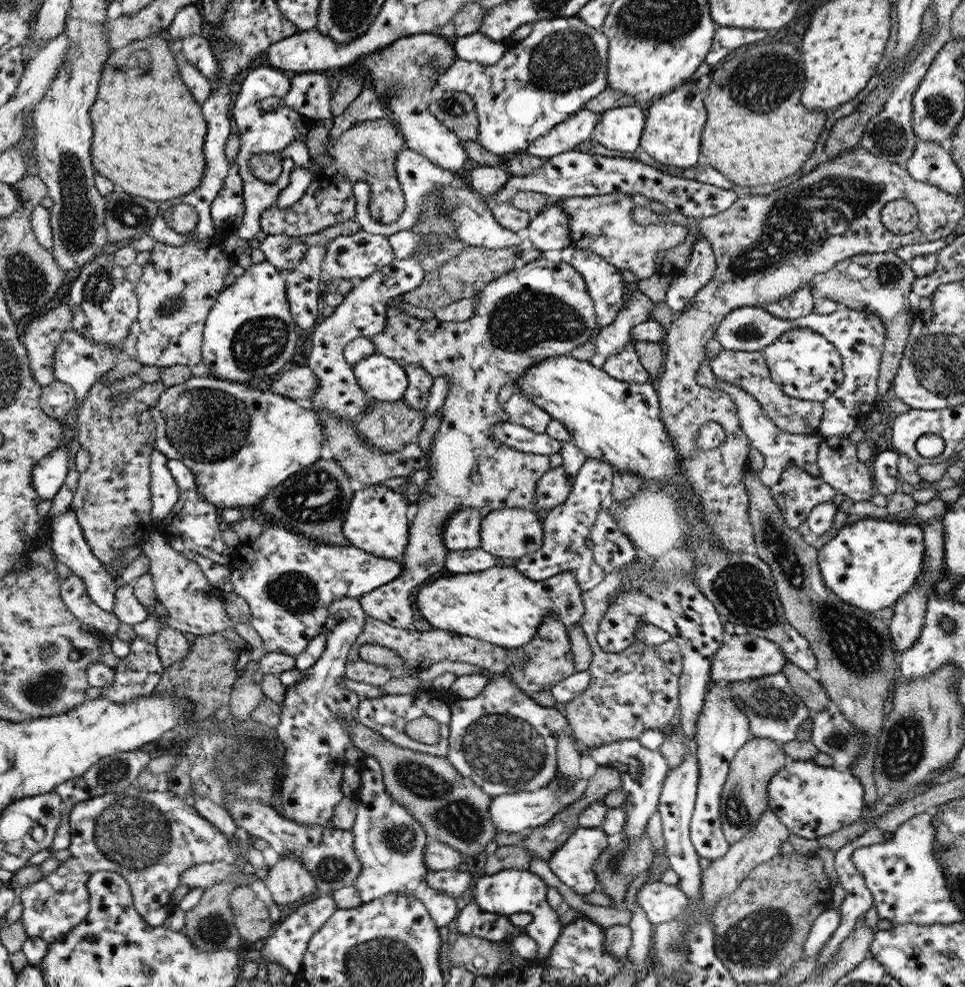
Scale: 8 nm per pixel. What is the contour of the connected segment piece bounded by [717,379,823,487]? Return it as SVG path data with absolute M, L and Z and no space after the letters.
M718 379L717 384L718 390L726 392L728 396L732 398L735 408L738 408L740 426L742 426L744 434L748 436L752 446L757 448L758 452L764 457L764 466L758 471L758 478L760 478L766 486L774 486L776 480L780 478L782 471L784 471L786 467L790 467L790 465L803 468L806 463L812 464L812 462L817 462L818 450L820 450L820 444L822 444L823 441L823 437L820 434L806 435L784 432L764 413L762 405L760 405L752 395L744 391L744 389Z

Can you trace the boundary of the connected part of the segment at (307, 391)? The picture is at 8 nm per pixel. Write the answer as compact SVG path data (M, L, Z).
M297 367L295 370L284 372L283 376L275 378L272 382L271 392L285 397L292 397L301 403L308 403L319 390L318 378L313 371L306 367Z

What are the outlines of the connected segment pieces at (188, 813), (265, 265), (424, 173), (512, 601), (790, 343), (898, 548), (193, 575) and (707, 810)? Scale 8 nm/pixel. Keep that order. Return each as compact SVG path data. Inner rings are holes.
M136 782L127 790L106 794L91 800L78 802L70 812L70 846L72 856L56 870L44 875L37 882L19 890L24 910L21 916L27 938L42 938L48 945L64 937L76 924L90 914L88 880L96 871L119 872L131 884L135 907L149 925L162 925L170 916L172 892L180 886L183 873L205 863L229 860L233 856L232 840L220 832L207 818L200 815L189 802L175 797L172 792L140 789Z
M266 260L254 264L215 301L203 332L202 363L210 370L210 376L236 383L248 383L254 378L267 380L272 378L272 374L280 374L284 364L290 362L298 352L300 331L295 322L292 322L290 302L286 300L286 284L279 272Z
M404 147L398 153L394 170L400 181L400 188L404 193L405 208L400 214L400 218L392 224L376 222L375 218L372 217L370 209L371 188L369 184L366 181L354 184L352 196L352 200L355 202L354 220L360 223L361 231L387 238L398 232L412 231L412 228L418 226L418 222L420 222L420 212L426 208L426 203L424 203L426 202L426 196L430 196L434 190L444 190L444 204L450 206L452 226L454 226L454 233L459 240L463 240L475 248L488 248L494 251L502 248L513 248L514 246L518 248L523 242L518 234L498 224L498 221L492 215L492 209L484 203L482 195L477 193L471 185L468 185L469 179L466 170L442 169L440 165L432 163L424 155L408 147Z
M498 565L488 568L486 572L480 571L476 574L447 573L442 574L442 576L437 575L434 581L426 584L418 592L416 603L423 618L430 623L431 627L512 649L530 642L546 616L556 614L560 620L566 623L567 628L580 625L582 614L584 614L581 593L578 582L576 582L576 576L570 570L550 576L546 580L532 580L516 567Z
M792 328L762 350L772 381L792 398L823 403L844 381L842 357L822 334L810 328Z
M864 518L854 524L843 524L834 538L827 540L826 544L817 549L817 553L818 566L829 590L832 590L842 602L848 602L870 614L879 614L882 608L896 604L904 594L908 594L914 588L914 584L926 568L926 547L919 522Z
M160 531L152 532L140 547L149 558L149 572L154 577L155 592L158 594L160 604L164 604L168 616L152 616L144 622L133 625L138 638L155 644L158 633L164 625L170 625L184 634L192 632L195 636L233 628L234 621L224 607L224 594L210 584L208 577L196 561L189 560L180 552L176 552Z
M732 683L716 684L711 690L708 690L706 698L704 698L704 708L702 708L702 714L697 723L697 758L700 778L689 826L693 848L701 858L714 861L728 853L730 845L724 838L720 822L721 793L736 752L752 737L747 718L743 716L732 698Z

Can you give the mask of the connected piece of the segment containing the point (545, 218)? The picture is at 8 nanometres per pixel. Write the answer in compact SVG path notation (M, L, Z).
M551 199L527 226L530 243L542 252L569 248L573 241L568 222L568 213L560 205L560 199Z

